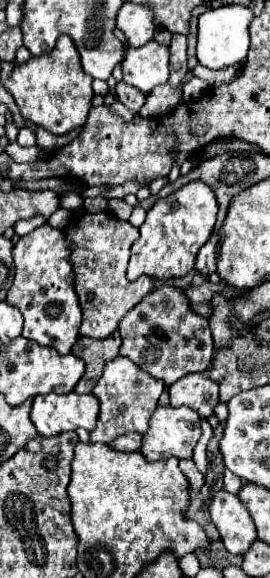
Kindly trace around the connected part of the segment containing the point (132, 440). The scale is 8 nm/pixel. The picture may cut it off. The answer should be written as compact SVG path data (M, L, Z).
M125 433L123 437L117 437L115 441L109 441L107 445L113 445L113 449L119 449L119 451L139 451L141 435L139 433Z

